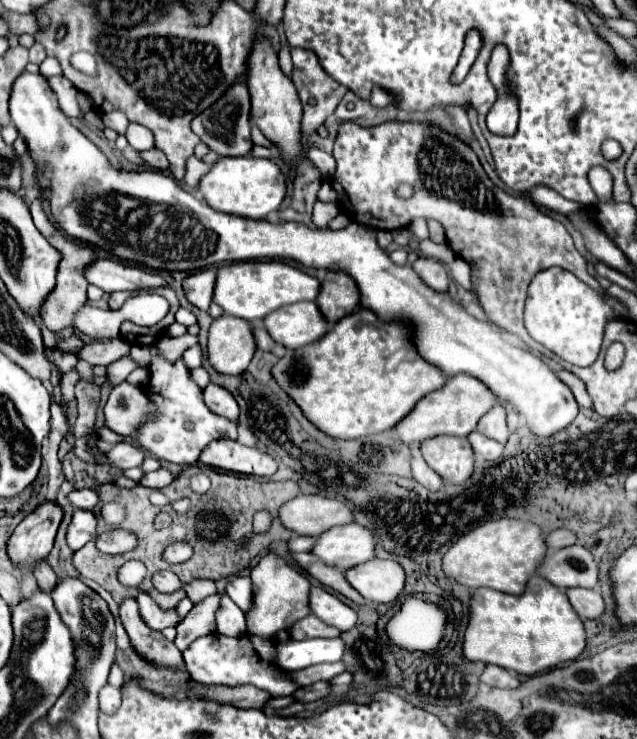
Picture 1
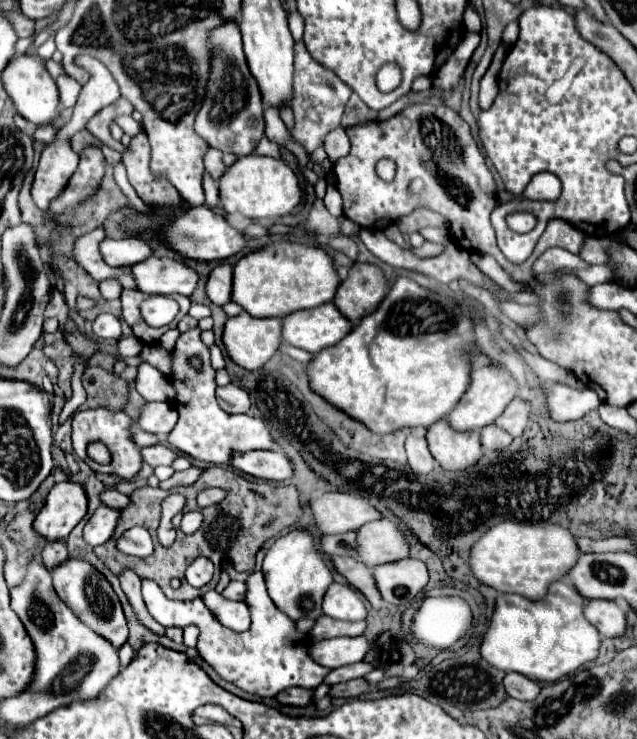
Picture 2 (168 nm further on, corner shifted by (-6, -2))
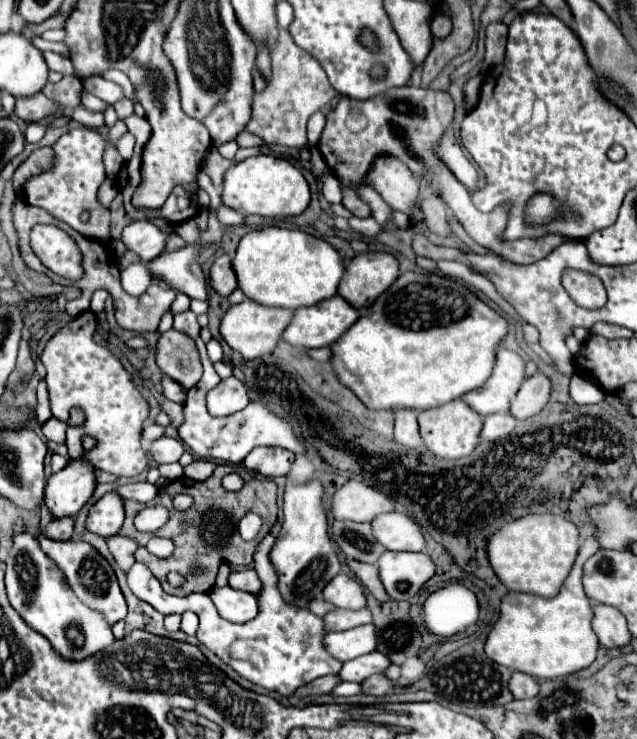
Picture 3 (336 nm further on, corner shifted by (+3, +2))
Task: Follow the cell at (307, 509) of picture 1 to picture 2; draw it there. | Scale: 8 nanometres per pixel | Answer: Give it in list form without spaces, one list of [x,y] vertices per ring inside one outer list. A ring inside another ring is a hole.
[[[326,492],[320,498],[314,498],[310,508],[316,528],[322,534],[358,530],[362,524],[380,518],[380,512],[376,512],[366,500],[344,492]]]

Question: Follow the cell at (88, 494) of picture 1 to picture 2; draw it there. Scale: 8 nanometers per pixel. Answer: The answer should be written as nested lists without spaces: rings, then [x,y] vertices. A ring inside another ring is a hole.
[[[104,490],[100,494],[100,502],[104,506],[110,506],[110,508],[116,508],[116,510],[122,510],[124,506],[128,506],[130,498],[126,494],[120,494],[118,490]]]

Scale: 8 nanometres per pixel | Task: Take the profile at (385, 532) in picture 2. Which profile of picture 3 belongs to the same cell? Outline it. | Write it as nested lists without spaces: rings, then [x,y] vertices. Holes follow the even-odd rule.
[[[389,512],[373,520],[373,536],[395,552],[423,552],[425,538],[421,528],[401,512]]]

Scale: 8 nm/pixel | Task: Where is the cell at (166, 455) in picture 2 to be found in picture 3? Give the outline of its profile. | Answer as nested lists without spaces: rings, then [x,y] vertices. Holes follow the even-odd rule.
[[[159,438],[153,442],[151,454],[159,464],[167,464],[167,462],[179,462],[179,458],[187,452],[187,448],[181,444],[181,440],[175,438]]]

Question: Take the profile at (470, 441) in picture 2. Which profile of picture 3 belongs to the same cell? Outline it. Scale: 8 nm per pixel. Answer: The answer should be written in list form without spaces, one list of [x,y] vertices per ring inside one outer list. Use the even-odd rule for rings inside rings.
[[[451,400],[449,404],[421,410],[419,412],[419,428],[421,428],[423,444],[435,456],[457,460],[457,458],[469,456],[475,450],[475,446],[479,442],[481,428],[483,428],[483,418],[477,416],[477,412],[473,412],[473,408],[469,408],[463,400]]]

